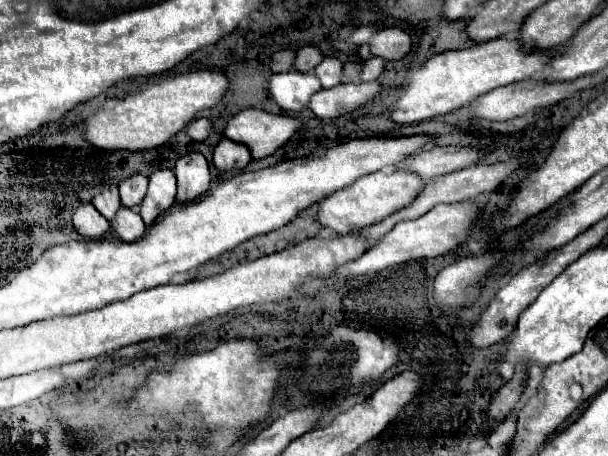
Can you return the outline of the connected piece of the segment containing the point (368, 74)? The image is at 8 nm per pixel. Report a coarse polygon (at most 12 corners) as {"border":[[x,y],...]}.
{"border":[[370,58],[362,64],[360,80],[378,80],[384,70],[382,58]]}

